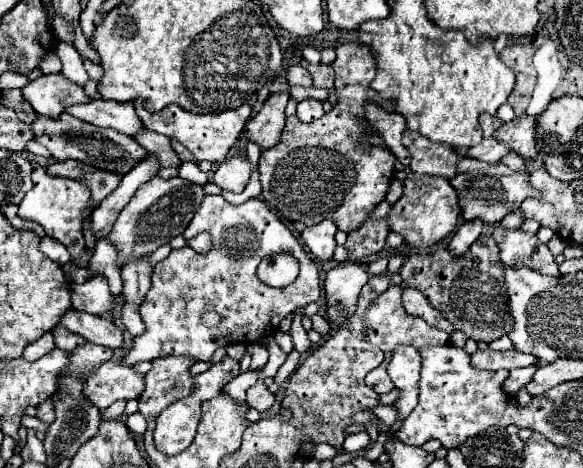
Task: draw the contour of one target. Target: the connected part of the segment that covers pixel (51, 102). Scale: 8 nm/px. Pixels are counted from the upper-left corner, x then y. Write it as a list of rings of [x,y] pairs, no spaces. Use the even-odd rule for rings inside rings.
[[[62,73],[56,75],[42,75],[36,81],[30,81],[22,89],[24,99],[34,107],[36,113],[56,119],[68,105],[86,103],[88,97],[84,95],[84,89],[76,83],[68,81]]]

